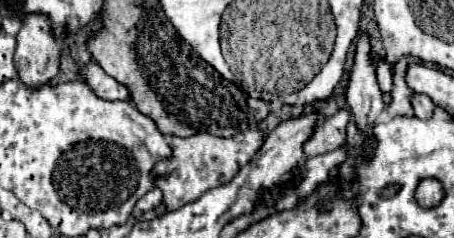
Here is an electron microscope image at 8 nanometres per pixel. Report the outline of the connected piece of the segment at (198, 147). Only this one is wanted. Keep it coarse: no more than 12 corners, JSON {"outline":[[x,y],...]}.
{"outline":[[266,134],[168,136],[152,170],[172,212],[232,182]]}

